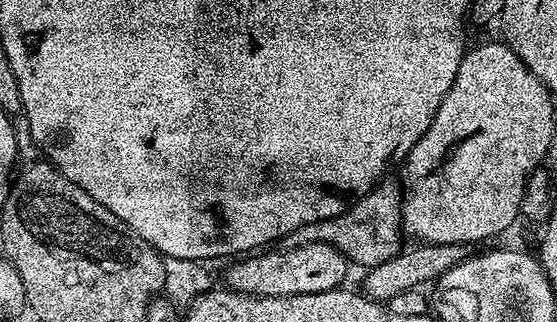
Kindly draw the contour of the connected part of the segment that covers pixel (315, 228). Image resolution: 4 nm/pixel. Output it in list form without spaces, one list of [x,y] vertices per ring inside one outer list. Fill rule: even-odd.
[[[380,179],[365,196],[354,201],[341,215],[337,215],[333,219],[321,219],[317,223],[309,223],[305,227],[297,227],[297,231],[283,237],[282,248],[292,249],[310,241],[320,241],[326,245],[333,245],[336,251],[346,257],[352,266],[363,265],[364,270],[377,267],[377,263],[385,263],[385,259],[393,259],[405,245],[404,188],[398,180],[387,180]]]

